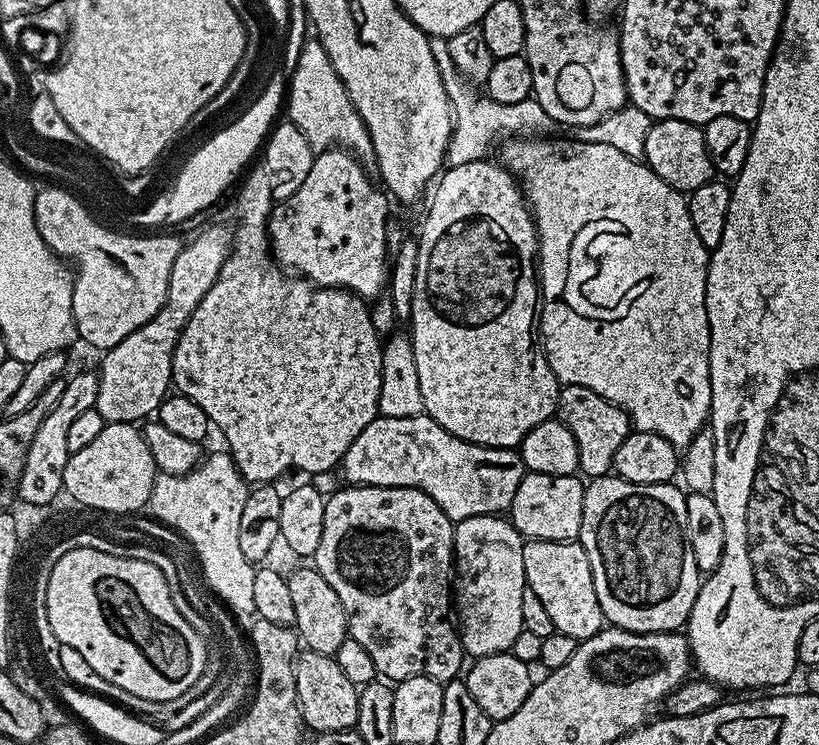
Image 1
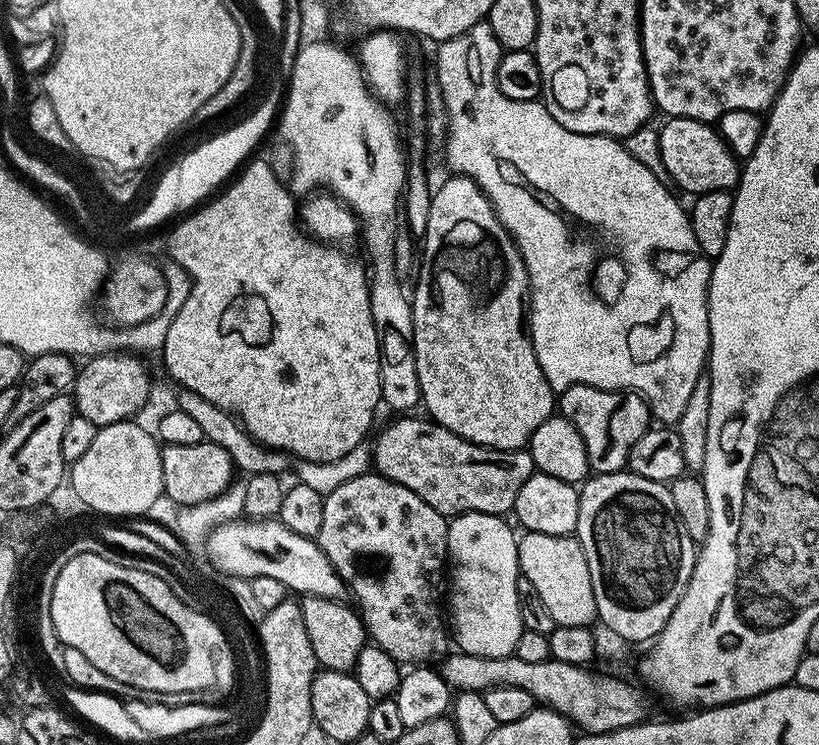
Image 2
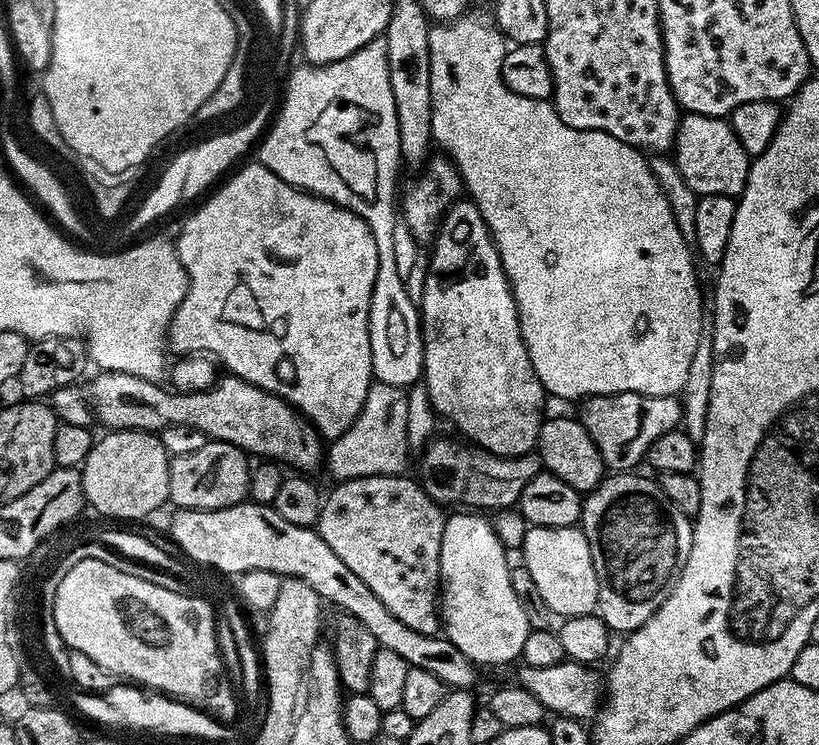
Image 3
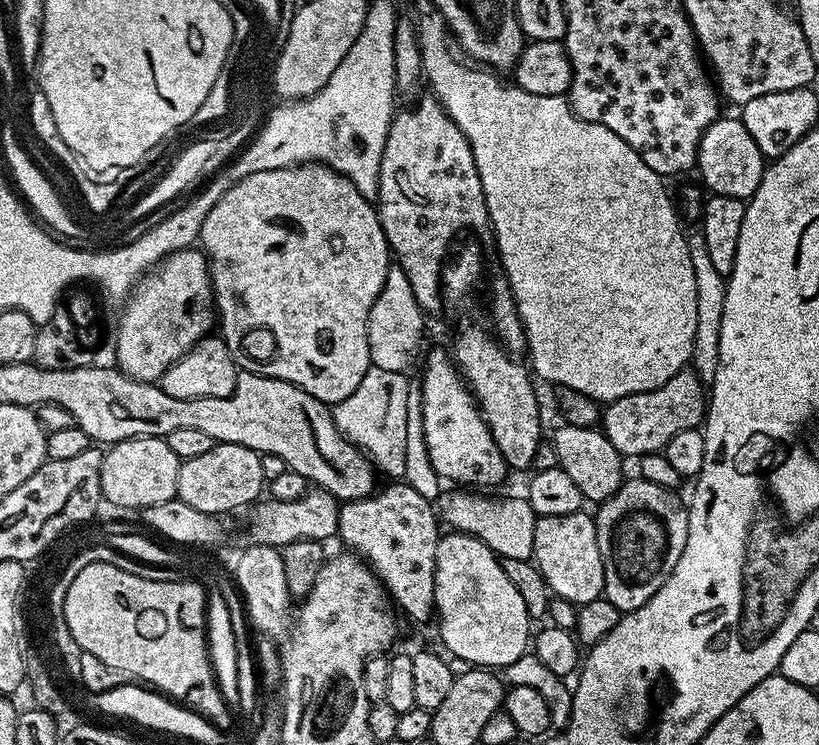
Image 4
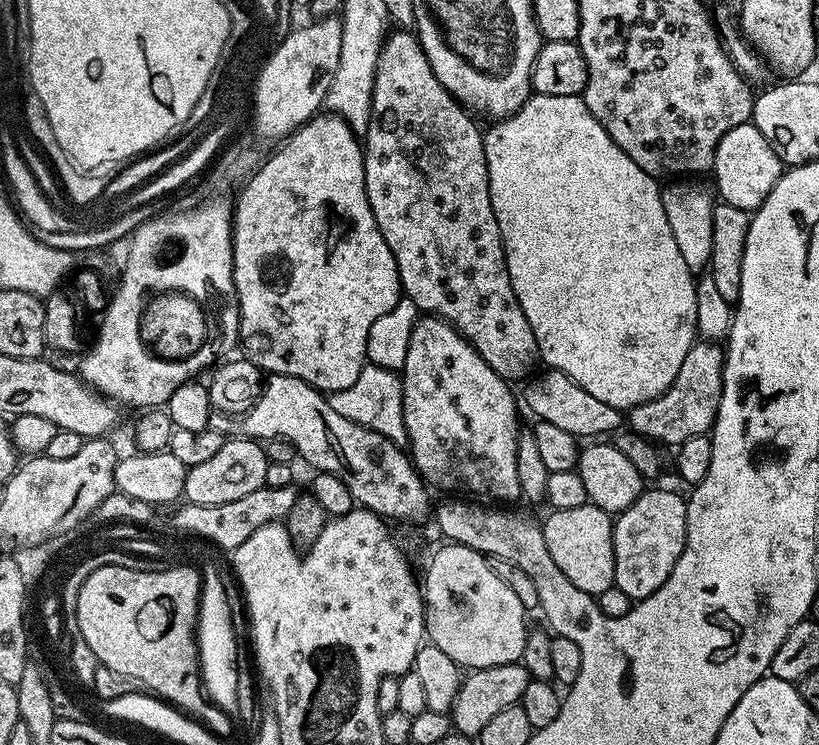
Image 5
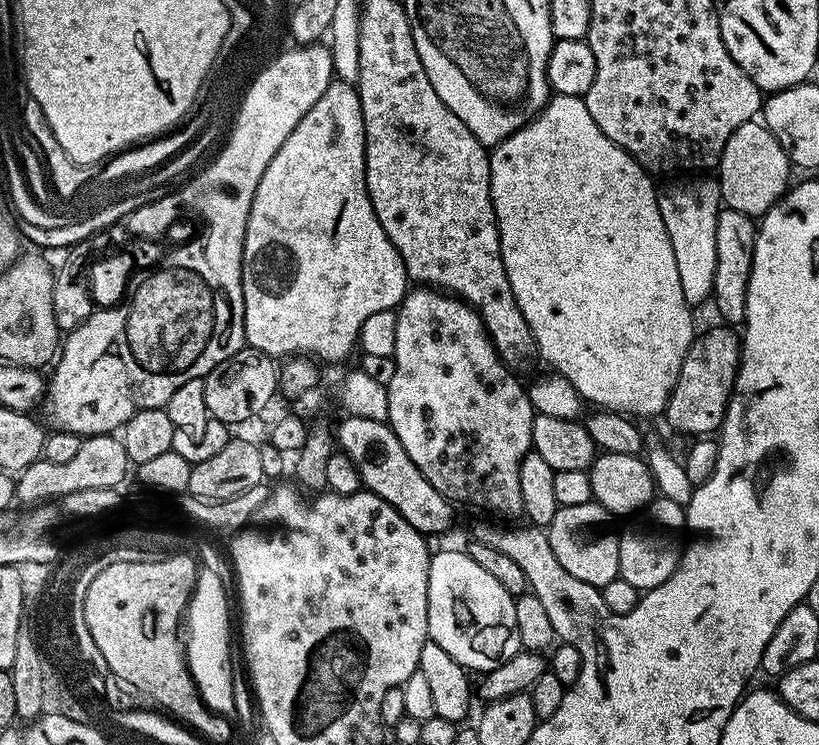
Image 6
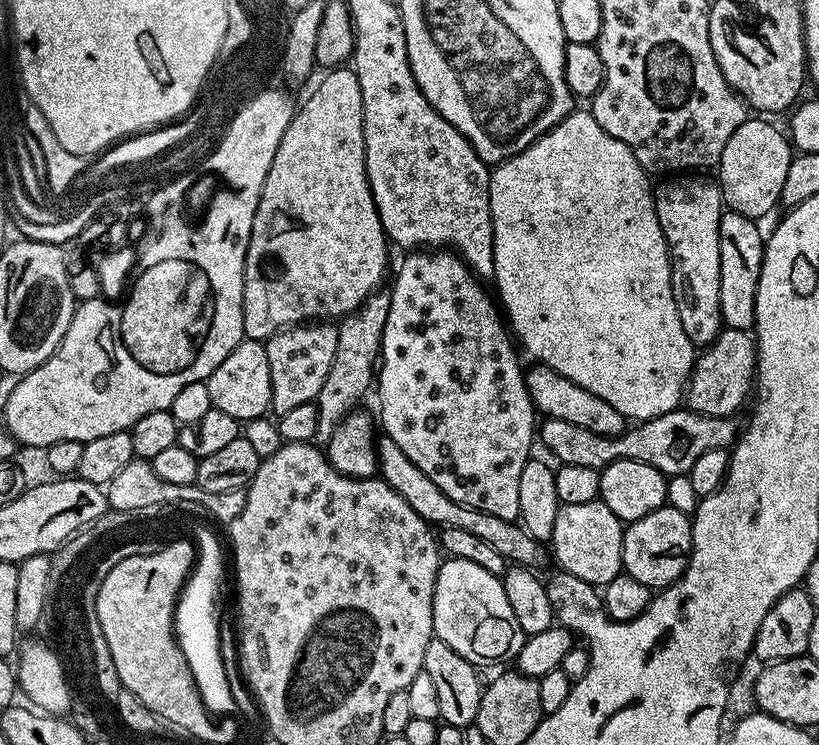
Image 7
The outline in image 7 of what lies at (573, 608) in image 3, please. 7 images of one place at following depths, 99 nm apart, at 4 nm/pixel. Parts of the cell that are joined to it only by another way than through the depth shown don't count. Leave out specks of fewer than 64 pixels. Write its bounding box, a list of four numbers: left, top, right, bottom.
[550,498,625,586]

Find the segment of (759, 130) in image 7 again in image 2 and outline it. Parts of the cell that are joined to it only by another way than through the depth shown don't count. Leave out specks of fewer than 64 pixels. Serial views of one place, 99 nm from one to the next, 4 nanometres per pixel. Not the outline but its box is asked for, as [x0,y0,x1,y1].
[659,116,742,194]

